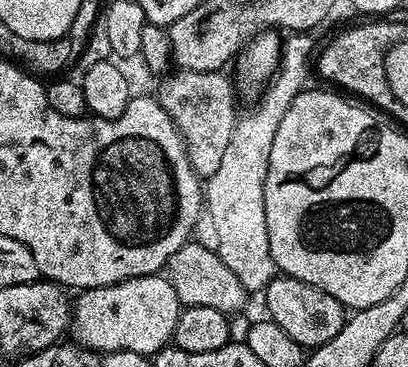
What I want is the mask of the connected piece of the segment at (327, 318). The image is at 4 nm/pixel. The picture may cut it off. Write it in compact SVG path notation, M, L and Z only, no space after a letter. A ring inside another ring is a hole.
M283 273L268 282L262 292L267 318L276 322L303 349L315 349L322 346L330 337L335 337L342 329L346 318L346 309L330 293L322 293L306 281L298 281Z

